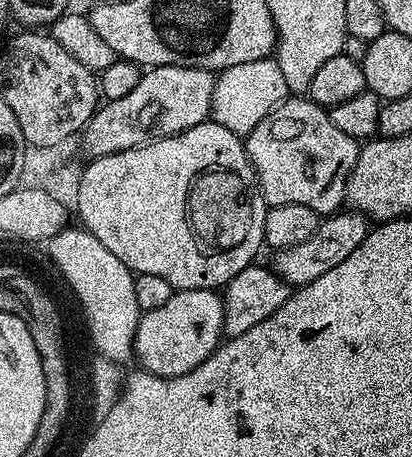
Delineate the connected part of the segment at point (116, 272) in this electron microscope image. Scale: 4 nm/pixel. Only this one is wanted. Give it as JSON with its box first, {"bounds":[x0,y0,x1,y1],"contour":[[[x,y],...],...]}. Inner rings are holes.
{"bounds":[46,228,141,364],"contour":[[[65,228],[46,242],[47,257],[51,261],[60,262],[62,269],[68,273],[68,278],[74,280],[74,285],[82,295],[82,308],[90,311],[92,331],[89,335],[95,353],[119,364],[126,363],[134,354],[136,329],[140,323],[141,310],[138,300],[134,300],[134,274],[128,269],[102,240],[83,228]]]}

